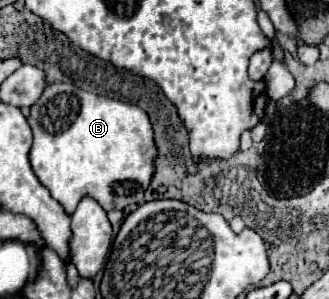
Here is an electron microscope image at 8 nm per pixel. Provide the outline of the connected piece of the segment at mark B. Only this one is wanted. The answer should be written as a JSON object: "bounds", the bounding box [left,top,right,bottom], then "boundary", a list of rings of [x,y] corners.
{"bounds":[28,83,158,213],"boundary":[[[50,83],[38,103],[30,109],[28,123],[34,131],[34,145],[30,149],[32,169],[40,183],[68,213],[76,209],[84,195],[94,197],[106,211],[142,203],[144,191],[154,177],[154,157],[158,157],[158,149],[154,145],[150,119],[146,117],[146,111],[138,109],[138,105],[126,105],[110,97],[88,93],[70,83]]]}

